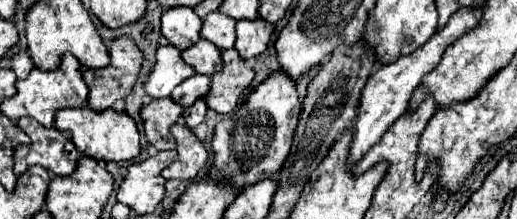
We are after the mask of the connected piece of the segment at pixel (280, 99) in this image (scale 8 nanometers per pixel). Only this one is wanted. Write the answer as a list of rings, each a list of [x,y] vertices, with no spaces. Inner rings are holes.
[[[282,70],[272,72],[262,84],[256,86],[238,114],[234,112],[216,124],[212,140],[214,166],[210,168],[210,176],[216,180],[230,180],[238,186],[238,190],[258,180],[272,178],[290,152],[300,112],[302,108],[296,94],[296,80]]]

